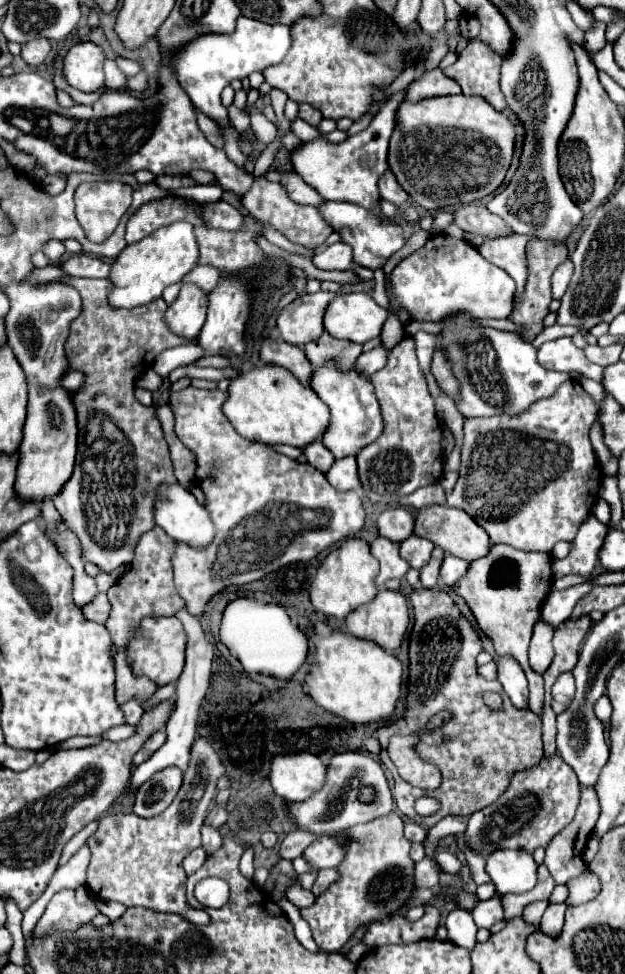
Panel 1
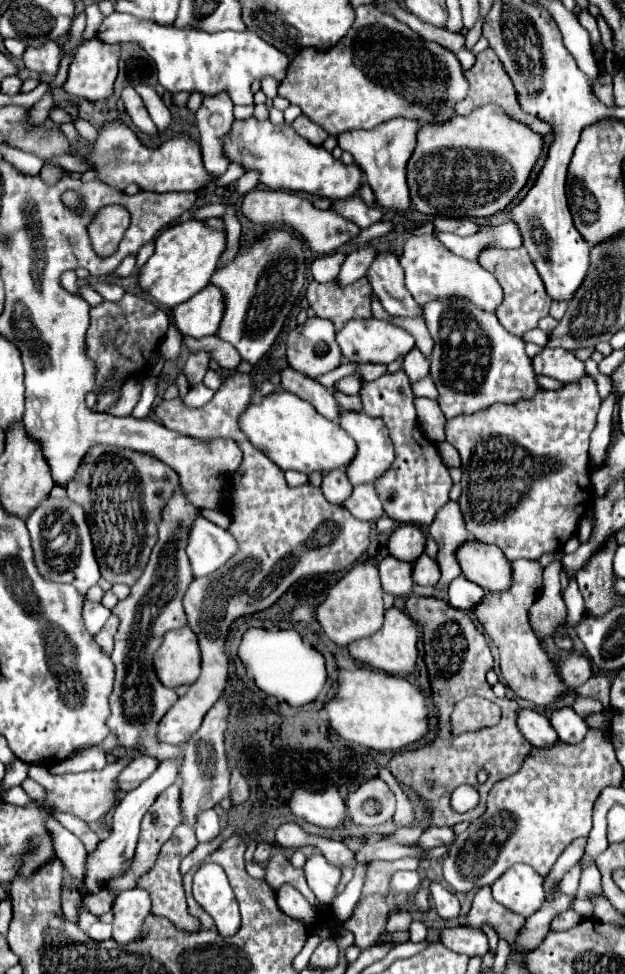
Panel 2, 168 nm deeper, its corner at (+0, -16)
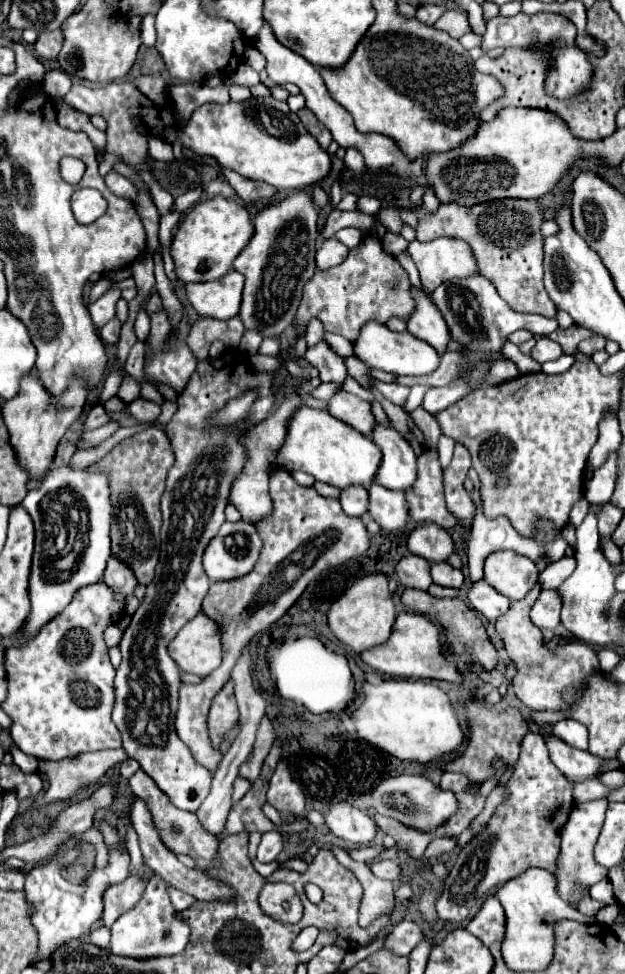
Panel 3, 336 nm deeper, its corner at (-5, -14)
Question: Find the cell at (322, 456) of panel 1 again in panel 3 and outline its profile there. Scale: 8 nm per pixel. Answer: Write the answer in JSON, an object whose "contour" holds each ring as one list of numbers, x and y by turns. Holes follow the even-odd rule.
{"contour":[[350,486,342,490,340,504,348,516,360,518,368,512,368,490,364,486]]}

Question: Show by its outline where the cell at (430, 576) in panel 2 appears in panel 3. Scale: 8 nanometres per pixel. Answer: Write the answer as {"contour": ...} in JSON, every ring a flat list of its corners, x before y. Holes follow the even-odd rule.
{"contour":[[440,562,440,564,432,564,432,580,438,586,460,588,464,584,464,574,462,570,452,568,448,562]]}

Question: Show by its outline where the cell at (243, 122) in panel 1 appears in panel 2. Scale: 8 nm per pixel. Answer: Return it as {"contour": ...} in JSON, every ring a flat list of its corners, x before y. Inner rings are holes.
{"contour":[[230,164,226,172,217,179,216,187,235,184,236,181,245,174,245,170,238,164]]}

